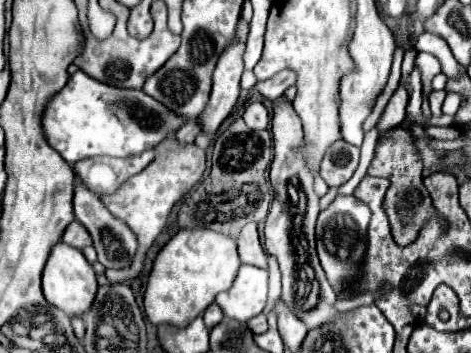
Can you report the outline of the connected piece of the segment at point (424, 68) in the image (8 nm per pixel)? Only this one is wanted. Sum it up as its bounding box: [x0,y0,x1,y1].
[415,53,441,97]

